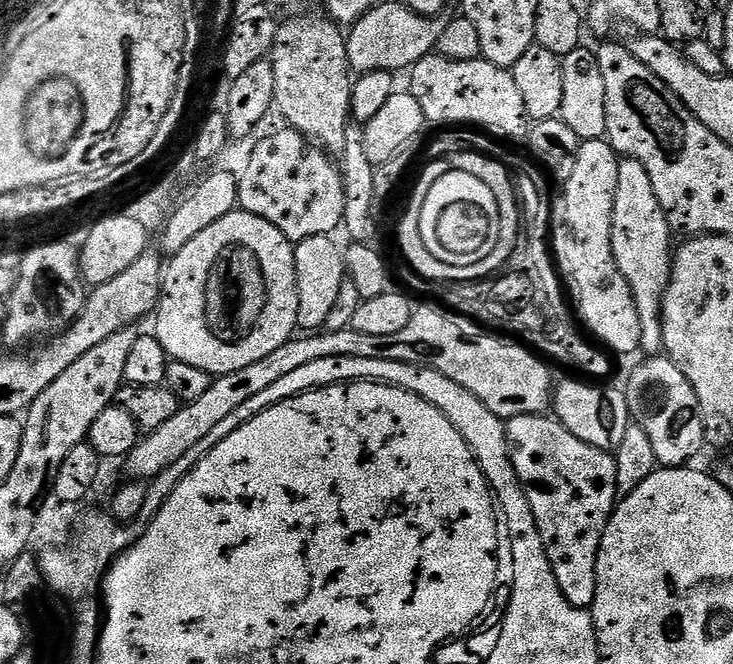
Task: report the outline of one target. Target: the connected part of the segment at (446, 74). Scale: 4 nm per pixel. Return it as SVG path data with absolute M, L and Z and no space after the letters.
M439 54L422 58L410 70L410 91L418 98L422 114L432 124L477 124L496 136L523 141L527 137L530 121L522 94L514 83L511 71L494 66L483 58L470 62L454 62Z

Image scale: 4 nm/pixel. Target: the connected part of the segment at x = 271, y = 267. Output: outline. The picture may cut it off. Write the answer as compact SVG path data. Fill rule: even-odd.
M237 210L218 218L214 226L202 230L178 254L167 261L164 283L160 285L160 302L156 305L154 335L172 360L187 362L213 376L234 374L253 362L262 362L266 354L278 350L298 332L298 282L296 249L270 222L254 214Z

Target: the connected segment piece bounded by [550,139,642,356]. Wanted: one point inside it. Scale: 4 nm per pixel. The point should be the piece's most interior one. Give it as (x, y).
(581, 222)

